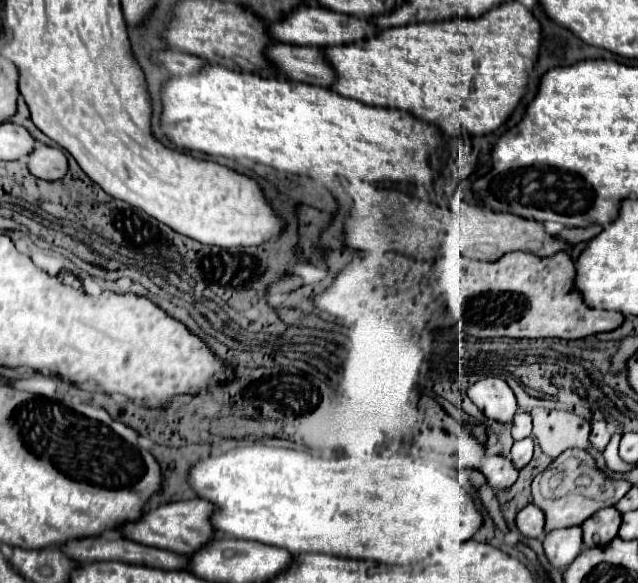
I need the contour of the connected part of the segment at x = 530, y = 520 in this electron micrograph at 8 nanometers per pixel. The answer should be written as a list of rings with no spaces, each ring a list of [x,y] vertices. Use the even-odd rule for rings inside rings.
[[[527,505],[525,509],[521,509],[515,517],[517,529],[525,535],[525,537],[541,537],[543,535],[543,525],[545,525],[545,517],[541,513],[541,509],[537,509],[535,505]]]

